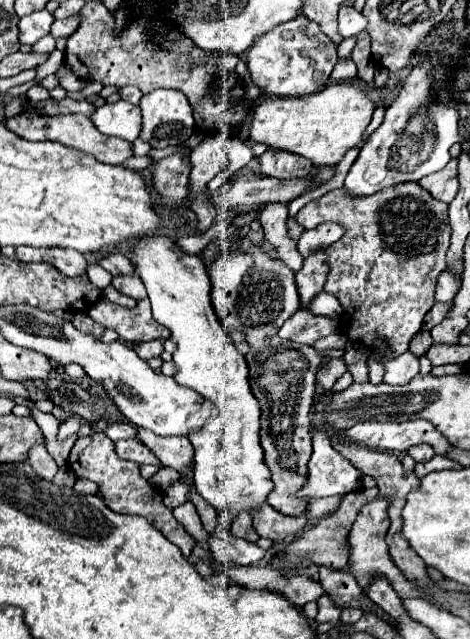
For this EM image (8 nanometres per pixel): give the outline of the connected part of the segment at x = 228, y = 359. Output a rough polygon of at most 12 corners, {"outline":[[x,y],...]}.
{"outline":[[135,240],[175,380],[217,414],[189,438],[207,504],[257,512],[273,490],[247,362],[203,260]]}

